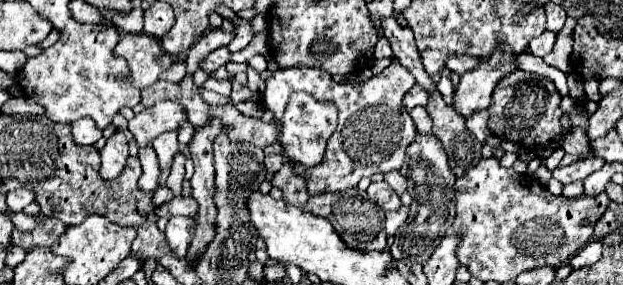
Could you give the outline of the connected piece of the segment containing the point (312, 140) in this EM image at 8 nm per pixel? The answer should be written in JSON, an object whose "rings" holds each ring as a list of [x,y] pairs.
{"rings":[[[293,93],[289,97],[285,117],[281,121],[279,141],[285,145],[287,159],[301,161],[303,165],[317,165],[323,159],[327,139],[337,127],[337,109],[329,103],[319,103],[307,93]]]}

